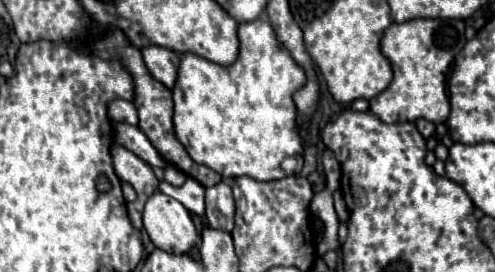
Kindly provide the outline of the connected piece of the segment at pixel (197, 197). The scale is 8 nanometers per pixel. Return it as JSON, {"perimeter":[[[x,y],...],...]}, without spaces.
{"perimeter":[[[188,178],[186,184],[180,186],[180,188],[168,184],[166,180],[160,180],[158,190],[162,190],[164,194],[176,198],[178,202],[182,202],[194,214],[204,216],[204,186],[200,186],[200,182],[196,182],[194,178]]]}

